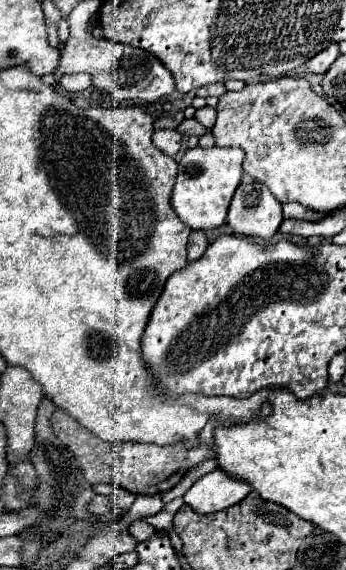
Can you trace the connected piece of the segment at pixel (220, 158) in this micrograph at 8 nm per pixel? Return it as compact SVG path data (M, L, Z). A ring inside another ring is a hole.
M189 148L181 162L177 182L171 194L171 204L177 216L191 228L191 230L209 230L217 228L225 222L231 198L241 182L243 176L243 148Z

